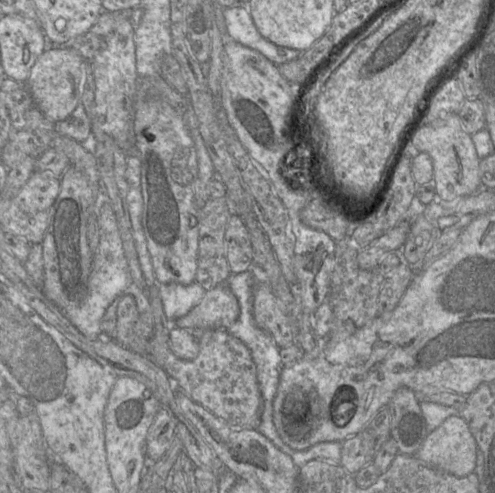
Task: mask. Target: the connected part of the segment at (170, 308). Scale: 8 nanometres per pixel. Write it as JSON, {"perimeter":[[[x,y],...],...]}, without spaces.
{"perimeter":[[[196,281],[189,285],[179,283],[159,284],[159,294],[167,319],[174,322],[189,313],[201,299],[206,290]]]}

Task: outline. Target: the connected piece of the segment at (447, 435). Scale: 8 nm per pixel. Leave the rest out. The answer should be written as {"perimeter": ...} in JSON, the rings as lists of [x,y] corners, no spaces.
{"perimeter":[[[458,414],[429,432],[415,456],[456,477],[475,472],[477,443],[466,421]]]}

